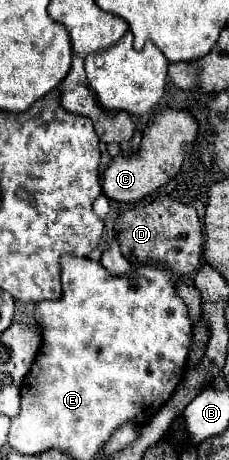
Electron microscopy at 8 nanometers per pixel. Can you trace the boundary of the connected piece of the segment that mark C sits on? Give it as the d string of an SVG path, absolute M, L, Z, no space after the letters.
M161 110L153 116L153 122L143 132L141 146L135 154L119 154L105 168L101 178L101 190L107 198L117 202L135 202L153 194L165 182L177 176L185 154L189 154L197 138L197 122L183 110Z

